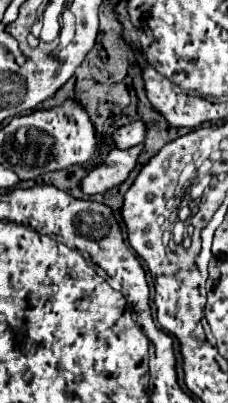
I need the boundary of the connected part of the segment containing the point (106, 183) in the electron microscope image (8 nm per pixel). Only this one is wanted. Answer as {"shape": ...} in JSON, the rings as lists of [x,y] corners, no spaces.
{"shape":[[[136,145],[128,151],[120,151],[120,149],[112,149],[104,163],[94,167],[82,181],[80,181],[80,189],[86,195],[96,195],[96,193],[106,193],[110,189],[114,189],[116,185],[120,185],[122,181],[126,181],[128,173],[134,169],[138,155],[142,151],[142,145]]]}

